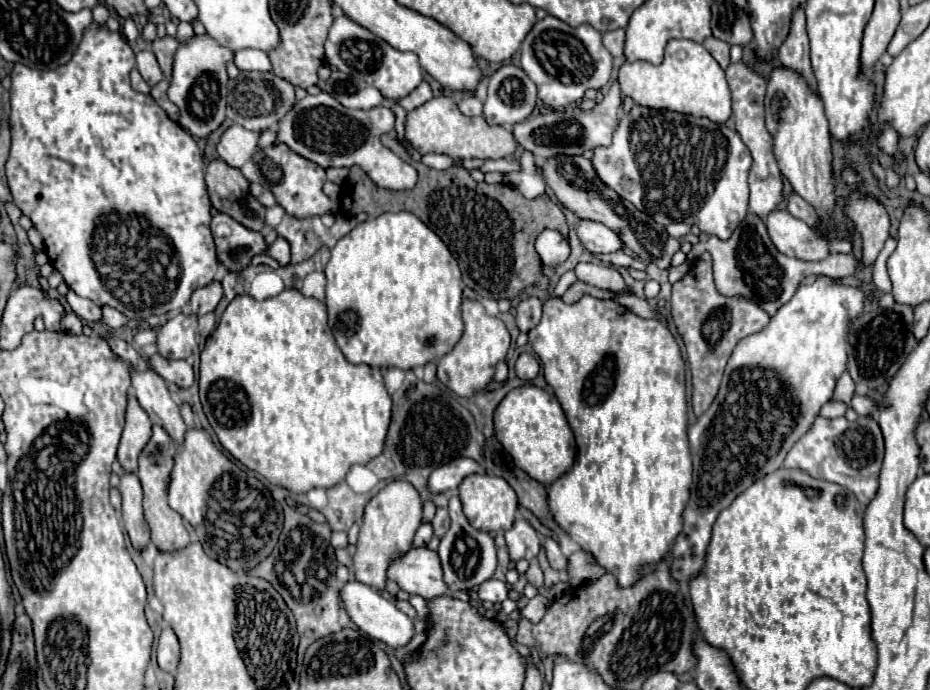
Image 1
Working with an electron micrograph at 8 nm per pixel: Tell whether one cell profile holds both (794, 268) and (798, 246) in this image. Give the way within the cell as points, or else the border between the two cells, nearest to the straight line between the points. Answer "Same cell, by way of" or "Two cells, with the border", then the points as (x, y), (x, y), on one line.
Two cells, with the border (766, 224), (768, 235), (776, 249), (779, 249), (780, 253), (788, 257), (800, 259), (800, 261), (820, 262), (830, 255), (837, 254)

